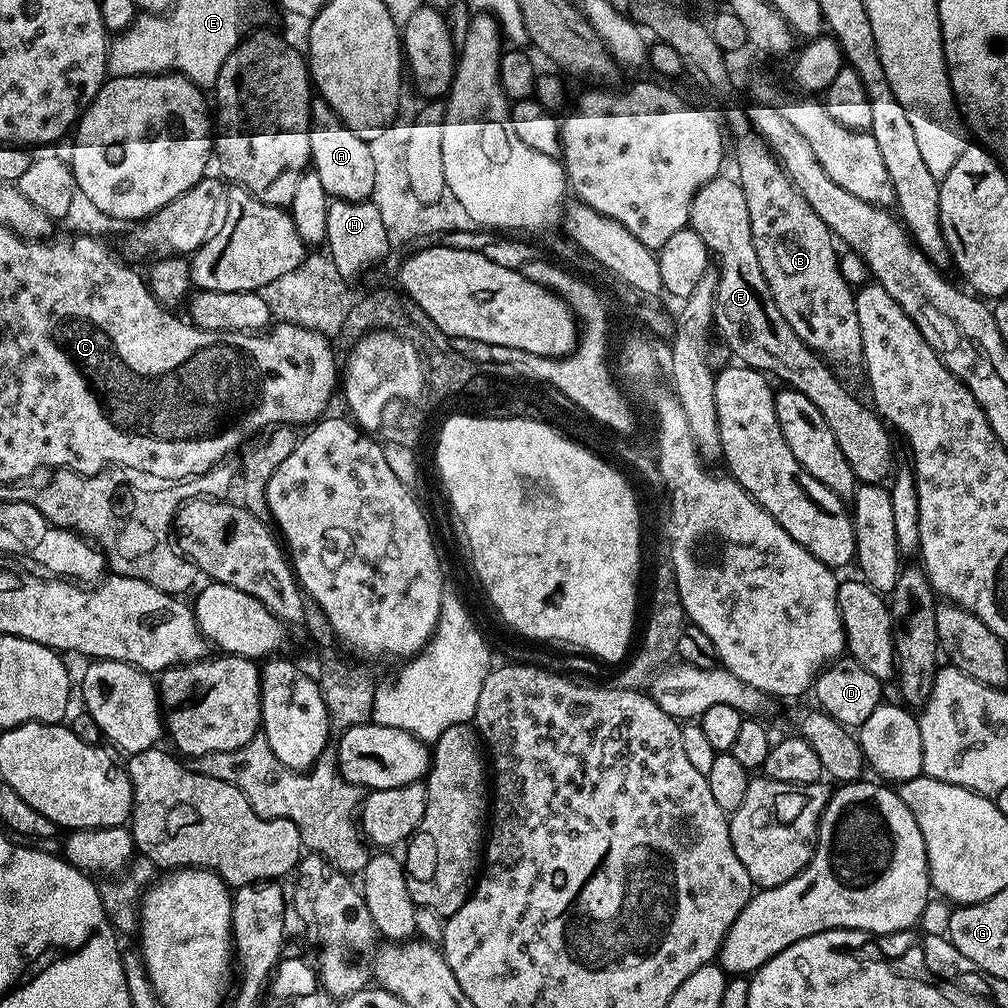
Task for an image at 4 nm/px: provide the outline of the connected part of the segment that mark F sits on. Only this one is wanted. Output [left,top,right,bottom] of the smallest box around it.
[688,175,896,483]

